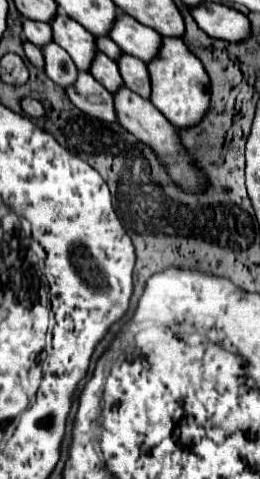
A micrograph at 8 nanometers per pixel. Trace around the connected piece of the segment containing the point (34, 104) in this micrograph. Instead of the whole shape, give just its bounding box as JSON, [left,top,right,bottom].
[21,97,43,117]

